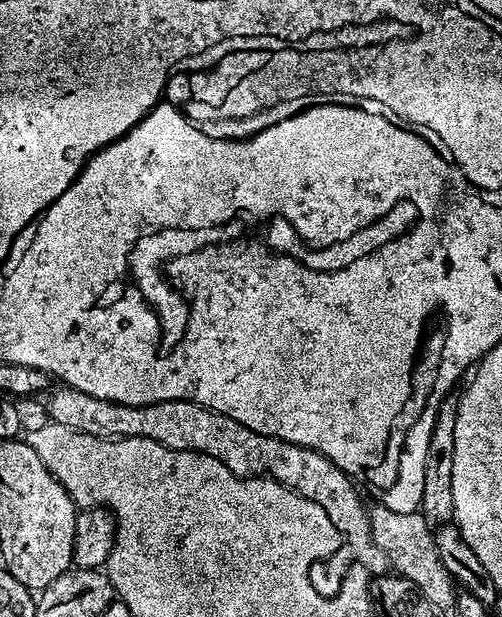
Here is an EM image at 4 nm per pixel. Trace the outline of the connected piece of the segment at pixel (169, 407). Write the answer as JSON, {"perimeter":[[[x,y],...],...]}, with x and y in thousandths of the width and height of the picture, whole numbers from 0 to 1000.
{"perimeter":[[[116,627],[96,637],[96,679],[118,690],[133,690],[157,703],[181,703],[199,713],[245,710],[301,710],[341,729],[402,733],[452,755],[470,771],[524,771],[552,778],[588,801],[620,807],[627,820],[643,820],[675,859],[689,890],[703,893],[701,904],[731,922],[737,935],[777,932],[771,898],[743,875],[735,823],[719,812],[713,786],[667,749],[659,749],[625,726],[598,726],[580,716],[540,710],[468,684],[418,661],[396,658],[378,648],[309,652],[293,658],[253,658],[213,652],[205,645],[181,645],[155,629]]]}

